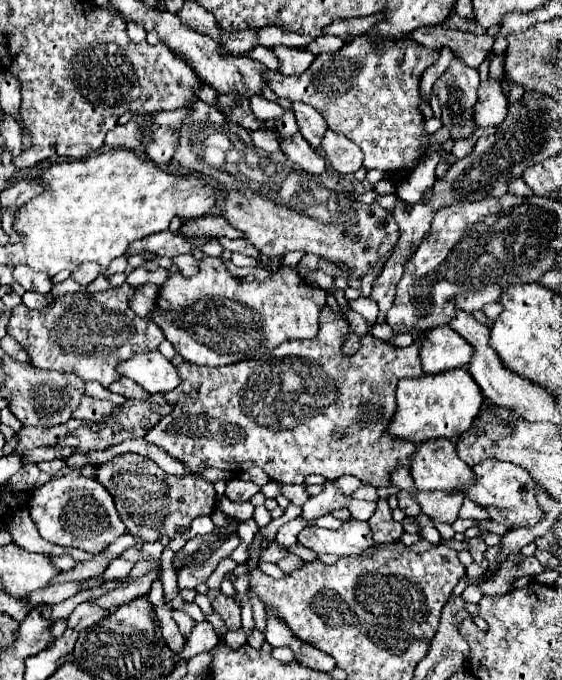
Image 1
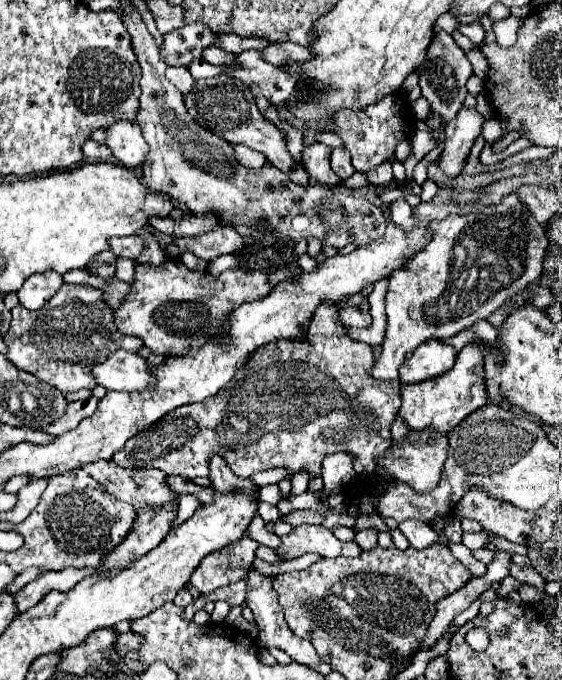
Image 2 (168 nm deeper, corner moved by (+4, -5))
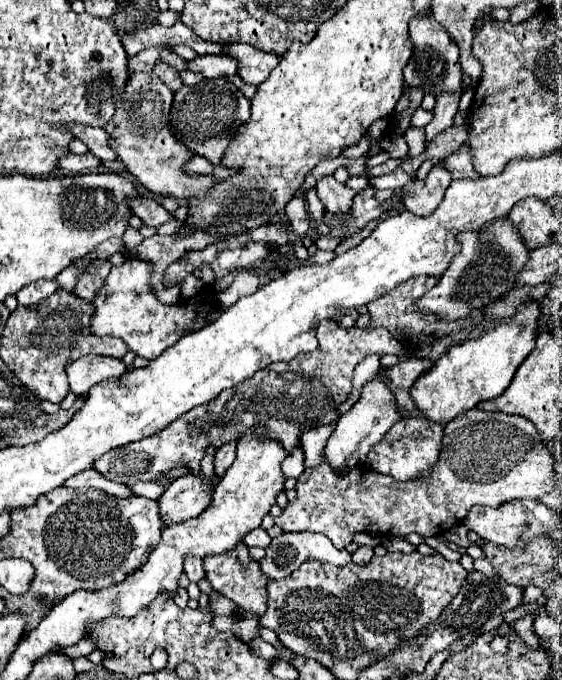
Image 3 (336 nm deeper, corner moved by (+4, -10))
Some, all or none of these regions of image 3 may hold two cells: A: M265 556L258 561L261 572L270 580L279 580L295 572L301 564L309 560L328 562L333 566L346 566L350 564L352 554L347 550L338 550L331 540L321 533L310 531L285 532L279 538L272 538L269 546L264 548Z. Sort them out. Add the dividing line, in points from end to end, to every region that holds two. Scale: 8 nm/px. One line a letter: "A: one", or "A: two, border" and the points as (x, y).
A: one

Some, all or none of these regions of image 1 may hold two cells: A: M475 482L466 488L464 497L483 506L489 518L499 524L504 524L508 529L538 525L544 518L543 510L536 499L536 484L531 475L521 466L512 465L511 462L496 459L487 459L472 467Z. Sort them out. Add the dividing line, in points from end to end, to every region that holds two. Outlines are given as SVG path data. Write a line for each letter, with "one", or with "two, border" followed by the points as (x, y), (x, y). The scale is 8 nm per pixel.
A: one

